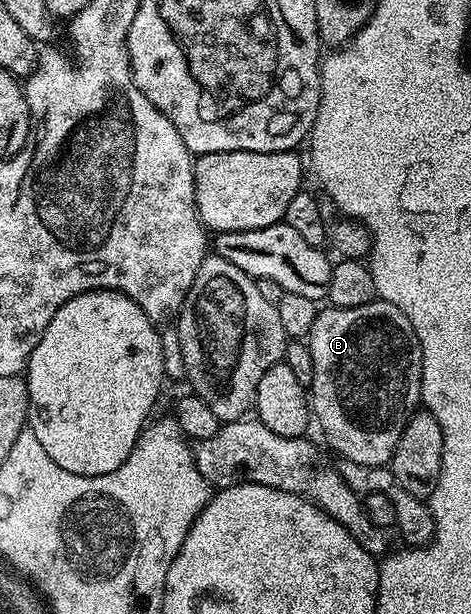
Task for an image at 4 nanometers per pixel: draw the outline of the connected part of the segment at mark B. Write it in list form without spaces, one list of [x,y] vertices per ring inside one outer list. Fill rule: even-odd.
[[[379,299],[366,303],[362,307],[346,307],[337,309],[335,307],[324,307],[317,312],[313,326],[306,338],[306,343],[310,347],[310,355],[314,359],[314,379],[310,386],[310,409],[320,420],[320,429],[324,432],[326,440],[332,444],[332,449],[345,461],[362,463],[363,465],[383,465],[387,466],[392,460],[398,439],[406,427],[406,423],[412,418],[412,414],[417,412],[421,404],[420,399],[420,344],[414,335],[414,327],[410,327],[410,319],[402,315],[398,307],[394,307],[389,301]]]

